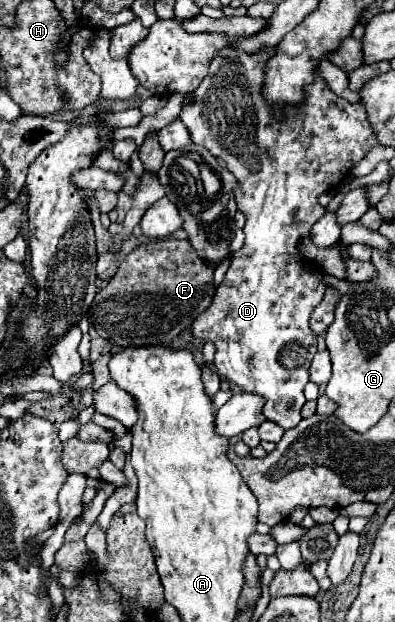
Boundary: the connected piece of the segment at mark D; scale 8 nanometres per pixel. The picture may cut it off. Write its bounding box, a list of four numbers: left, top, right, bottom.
[180,45,378,429]

